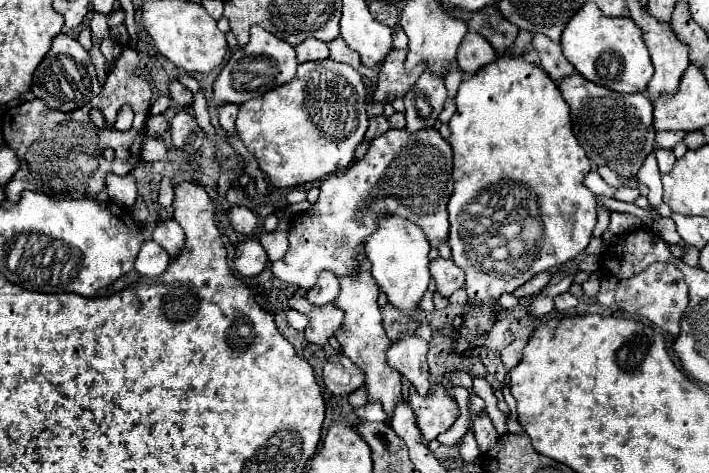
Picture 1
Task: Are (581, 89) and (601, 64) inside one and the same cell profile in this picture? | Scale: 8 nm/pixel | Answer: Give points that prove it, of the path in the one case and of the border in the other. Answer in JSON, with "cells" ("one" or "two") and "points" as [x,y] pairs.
{"cells":"two","points":[[575,72],[582,75],[584,79],[596,83],[596,85],[601,85],[618,93],[646,93]]}

